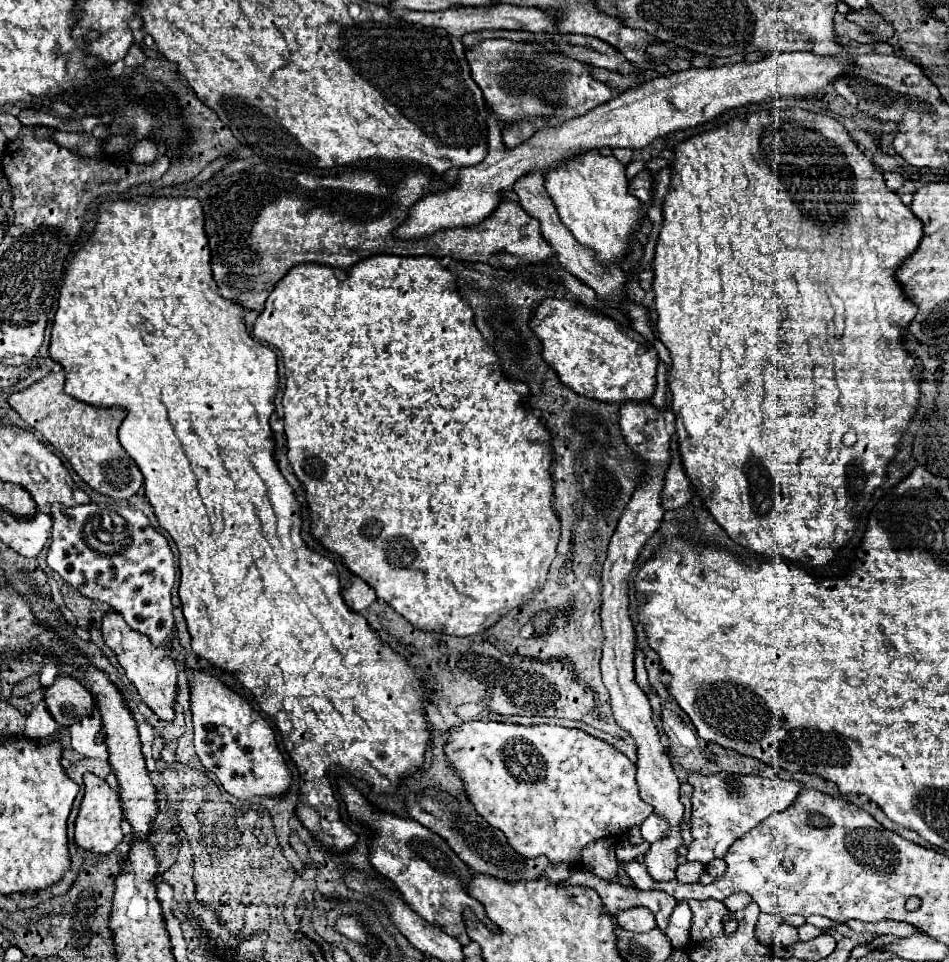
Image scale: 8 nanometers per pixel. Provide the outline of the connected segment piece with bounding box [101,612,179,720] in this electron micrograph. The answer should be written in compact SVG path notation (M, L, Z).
M107 612L103 616L101 632L105 638L105 644L117 654L119 664L123 666L127 678L137 688L141 700L161 718L161 720L173 720L173 700L175 700L175 684L177 684L177 666L173 658L173 650L167 646L155 646L151 644L149 636L131 630L123 616L119 612Z

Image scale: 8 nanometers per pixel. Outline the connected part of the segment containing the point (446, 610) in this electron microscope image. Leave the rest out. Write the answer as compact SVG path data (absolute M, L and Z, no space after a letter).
M379 254L379 256L371 256L367 260L357 262L357 266L347 270L337 270L337 268L329 268L329 266L319 266L319 264L301 264L301 266L293 266L289 274L285 274L283 280L279 280L277 288L269 294L263 312L259 314L259 318L253 324L253 334L259 340L265 340L273 346L277 346L283 354L283 362L285 362L285 374L287 374L287 388L283 394L283 408L285 408L285 438L287 438L287 458L293 466L295 476L303 482L305 490L307 490L307 504L309 504L309 518L311 518L311 534L323 544L323 548L339 554L345 564L349 566L349 570L359 576L361 580L365 580L375 592L379 600L385 600L391 608L395 608L405 620L409 620L415 628L419 630L431 630L431 632L441 632L441 634L453 634L453 636L473 636L479 634L483 630L487 630L489 626L493 626L497 620L501 620L509 610L527 604L529 598L533 594L537 594L545 580L547 580L547 572L551 568L551 562L555 558L555 548L559 542L559 534L561 534L561 524L559 518L555 516L553 508L551 508L551 492L553 492L553 480L549 474L551 468L551 458L553 458L553 448L551 448L551 436L549 432L541 426L541 422L533 416L533 412L527 408L527 394L529 388L523 382L513 382L507 380L501 372L499 366L499 358L495 356L495 352L487 346L487 342L483 340L481 332L477 330L475 322L473 322L473 310L461 300L461 296L457 294L457 286L455 286L455 276L445 270L435 258L431 256L413 256L413 258L405 258L405 256L387 256L387 254Z

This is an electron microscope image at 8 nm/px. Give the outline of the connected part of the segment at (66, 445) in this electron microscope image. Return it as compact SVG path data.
M63 370L51 372L33 386L11 394L9 404L33 430L41 432L45 440L71 462L73 470L95 492L115 500L125 500L137 494L143 486L143 476L137 464L117 440L117 428L127 412L123 408L93 408L67 396L63 390Z

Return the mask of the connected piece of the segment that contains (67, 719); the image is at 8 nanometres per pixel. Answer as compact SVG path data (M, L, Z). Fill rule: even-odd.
M61 674L53 686L45 688L45 702L51 716L63 724L71 726L93 710L93 694L73 676Z

